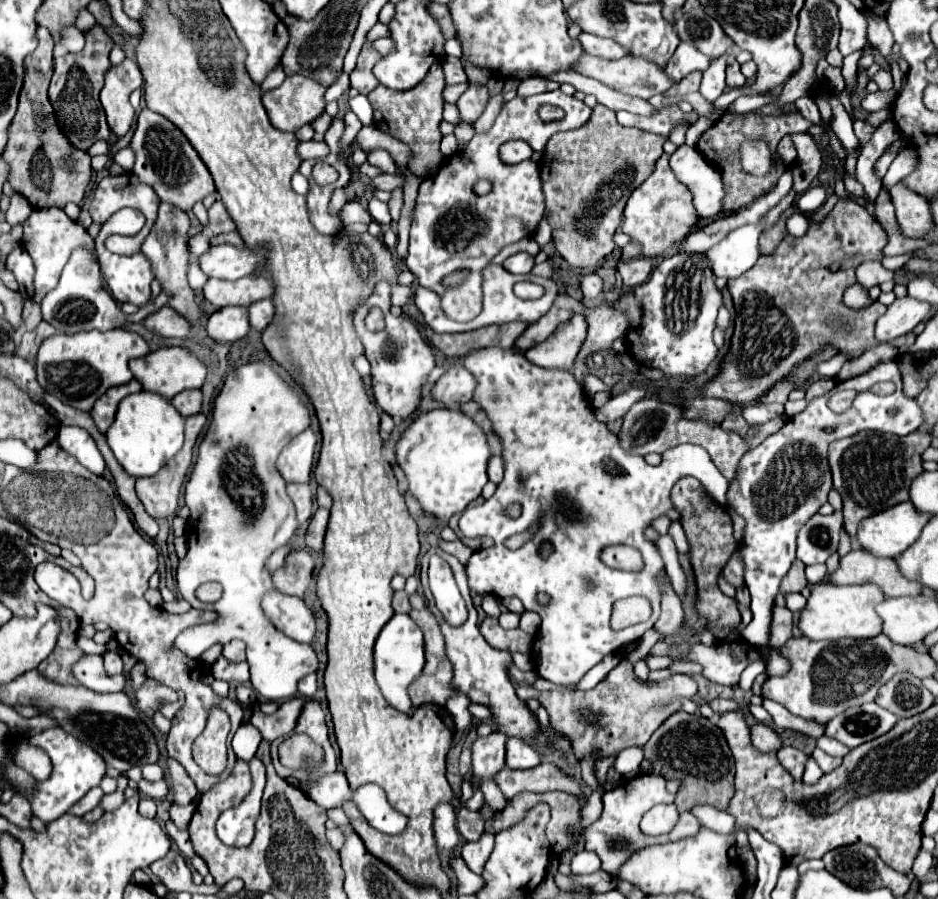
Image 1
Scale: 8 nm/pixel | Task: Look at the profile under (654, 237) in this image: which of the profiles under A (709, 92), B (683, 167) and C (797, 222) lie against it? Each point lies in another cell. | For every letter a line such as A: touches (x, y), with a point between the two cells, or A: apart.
A: apart
B: touches (684, 185)
C: apart

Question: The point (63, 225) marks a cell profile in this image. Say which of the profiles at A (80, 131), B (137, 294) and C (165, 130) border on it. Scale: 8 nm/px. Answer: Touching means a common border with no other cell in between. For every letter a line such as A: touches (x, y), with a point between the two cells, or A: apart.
A: apart
B: touches (95, 248)
C: apart

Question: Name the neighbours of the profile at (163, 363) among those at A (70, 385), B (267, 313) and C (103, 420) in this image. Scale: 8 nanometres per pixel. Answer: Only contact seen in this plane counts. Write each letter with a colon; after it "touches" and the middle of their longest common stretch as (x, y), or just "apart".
A: touches (132, 358)
B: apart
C: touches (139, 382)

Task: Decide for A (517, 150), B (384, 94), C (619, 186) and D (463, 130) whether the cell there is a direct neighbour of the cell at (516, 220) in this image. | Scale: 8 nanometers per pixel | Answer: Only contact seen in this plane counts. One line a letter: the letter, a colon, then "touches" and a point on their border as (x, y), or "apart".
A: touches (519, 161)
B: touches (436, 172)
C: touches (568, 130)
D: touches (467, 143)

